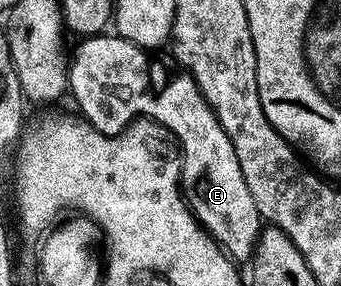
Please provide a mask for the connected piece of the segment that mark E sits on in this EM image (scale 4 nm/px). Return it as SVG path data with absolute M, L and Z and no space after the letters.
M100 34L82 39L74 52L72 50L70 53L68 61L68 89L71 98L74 98L81 108L80 113L84 119L97 131L107 136L118 136L138 118L157 121L169 129L181 153L183 161L181 187L183 199L190 206L191 213L232 260L250 261L255 255L255 242L261 231L261 217L253 202L253 194L249 194L249 186L245 186L245 174L241 174L241 166L237 162L233 142L229 142L221 122L217 122L211 107L199 93L193 77L184 71L172 75L165 61L157 58L150 62L148 56L150 55L135 43L114 34Z

